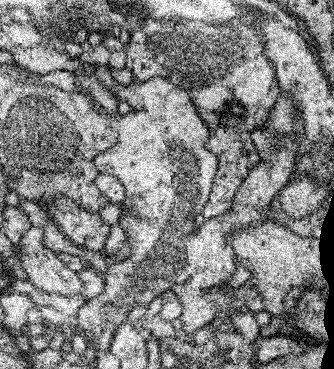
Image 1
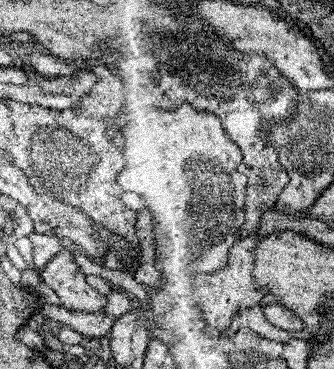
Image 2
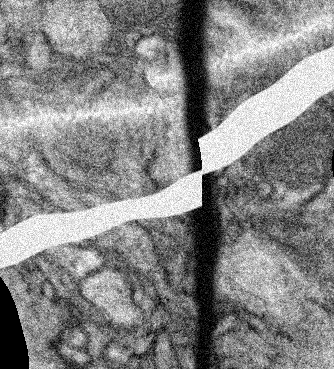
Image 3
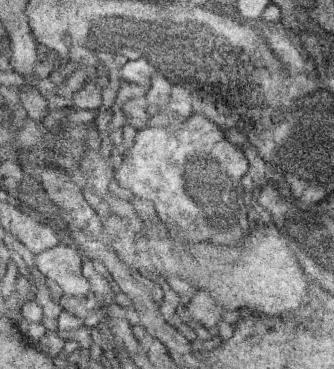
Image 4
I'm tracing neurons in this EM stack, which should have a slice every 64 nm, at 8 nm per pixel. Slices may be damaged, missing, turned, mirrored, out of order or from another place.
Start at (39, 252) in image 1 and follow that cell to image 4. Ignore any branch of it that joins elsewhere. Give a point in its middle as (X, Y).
(63, 264)

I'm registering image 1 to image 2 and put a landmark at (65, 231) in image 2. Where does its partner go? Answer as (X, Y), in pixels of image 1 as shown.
(39, 208)

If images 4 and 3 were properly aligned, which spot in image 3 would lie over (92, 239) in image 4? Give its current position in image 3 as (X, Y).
(143, 260)

